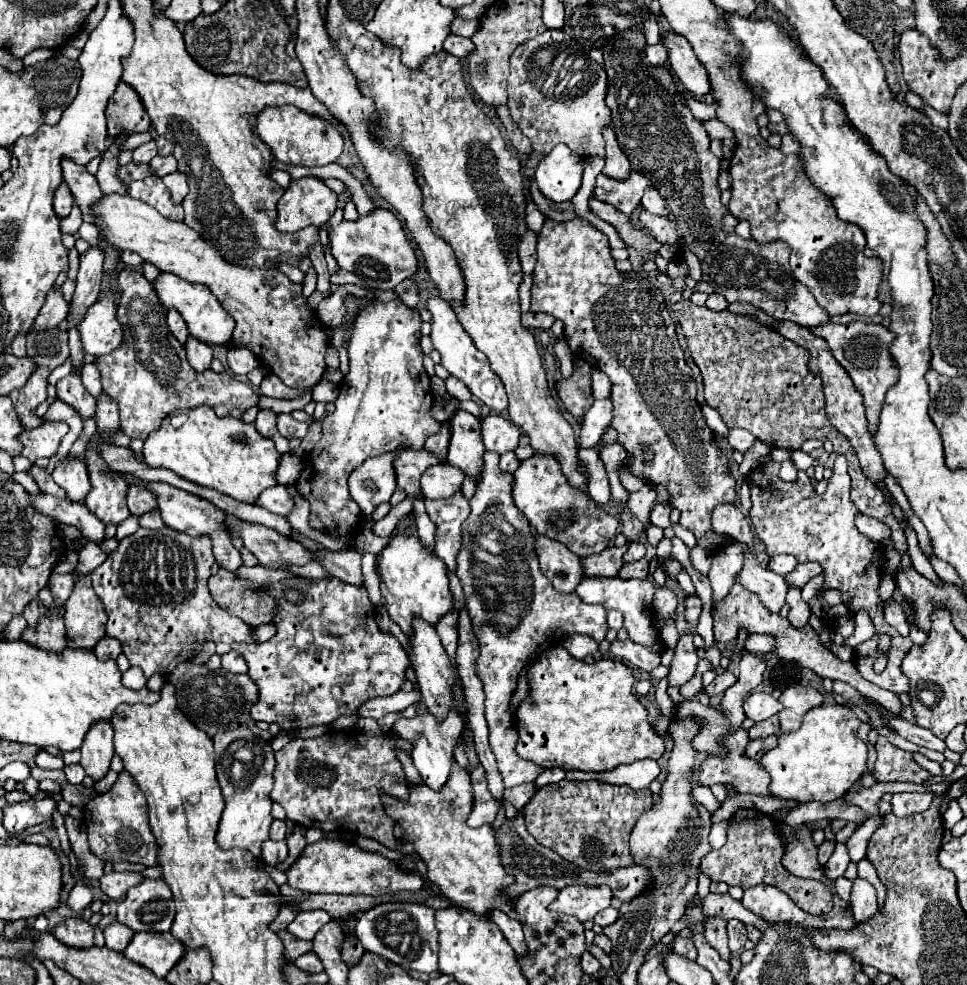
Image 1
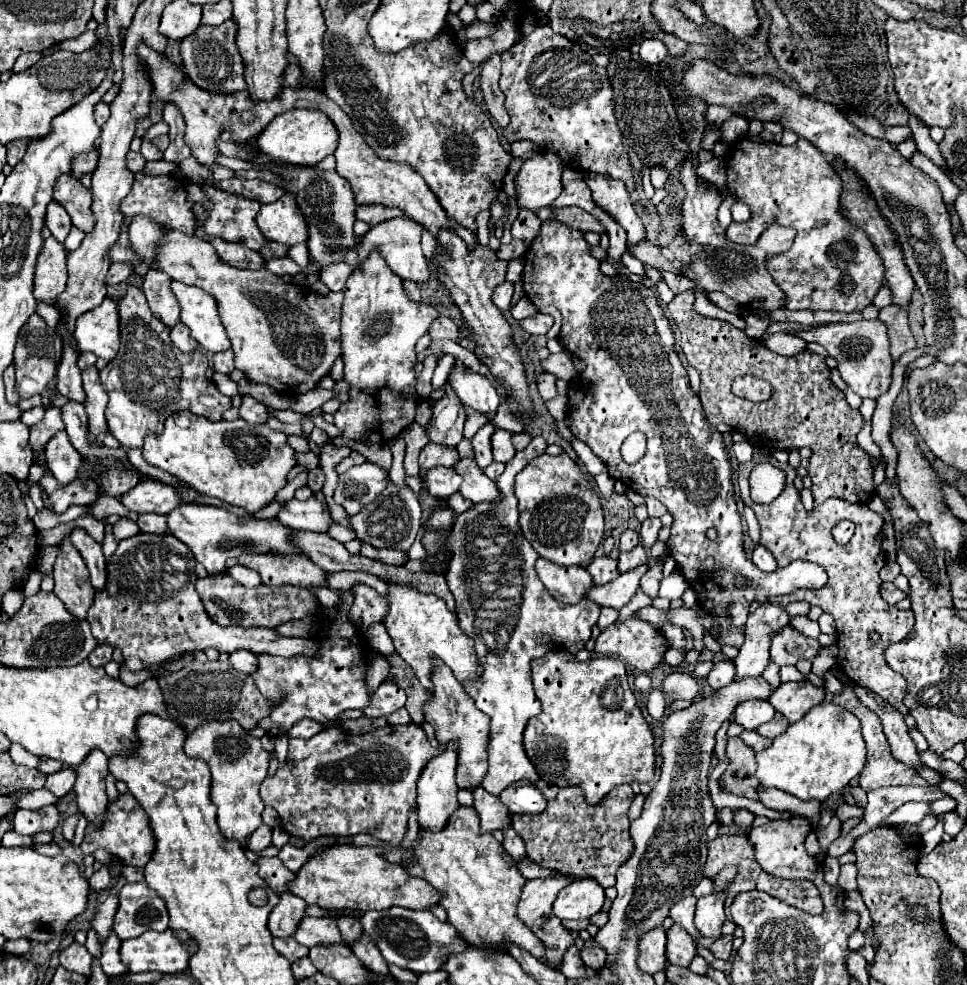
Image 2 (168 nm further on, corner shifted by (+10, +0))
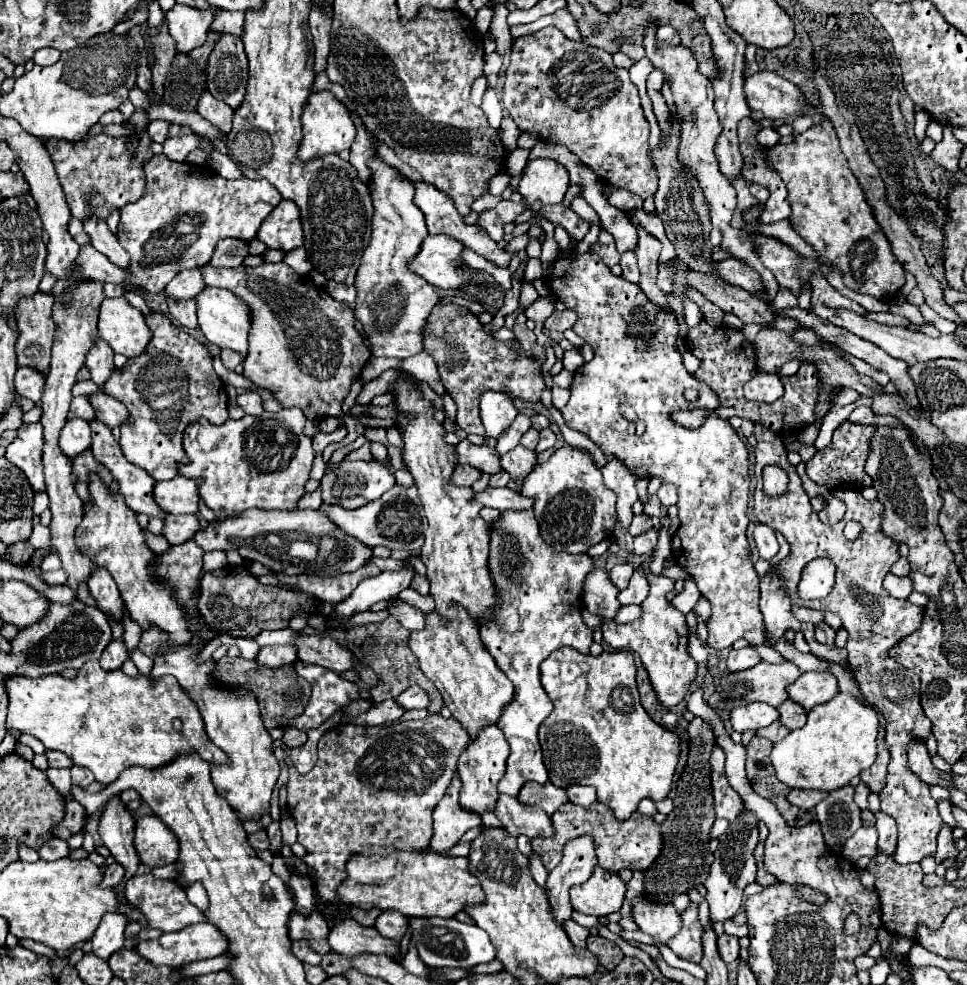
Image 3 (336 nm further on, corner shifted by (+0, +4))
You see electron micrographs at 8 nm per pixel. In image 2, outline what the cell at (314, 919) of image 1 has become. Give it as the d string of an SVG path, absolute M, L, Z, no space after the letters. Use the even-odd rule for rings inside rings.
M305 916L305 920L301 920L301 926L297 926L297 932L293 934L293 938L307 948L313 948L317 944L341 942L337 922L331 916L325 916L325 918Z

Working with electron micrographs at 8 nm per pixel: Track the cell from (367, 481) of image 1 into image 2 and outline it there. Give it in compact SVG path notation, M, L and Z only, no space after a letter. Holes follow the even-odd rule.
M365 462L353 466L339 476L339 486L333 494L333 500L341 504L349 514L361 512L371 500L375 500L387 486L387 472L373 464Z

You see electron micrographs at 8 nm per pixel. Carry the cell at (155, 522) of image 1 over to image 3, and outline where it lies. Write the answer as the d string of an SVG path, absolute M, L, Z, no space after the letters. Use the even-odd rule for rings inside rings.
M169 514L165 518L165 528L163 536L169 540L169 544L183 544L187 540L193 540L195 532L199 532L199 522L197 516L175 516Z

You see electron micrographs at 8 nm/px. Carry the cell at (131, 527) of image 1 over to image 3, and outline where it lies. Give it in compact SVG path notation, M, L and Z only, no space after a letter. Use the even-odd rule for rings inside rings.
M145 530L145 536L147 536L147 544L151 546L151 550L153 550L155 554L161 554L161 552L165 552L165 550L171 546L165 536L155 536L155 534L151 534L149 530Z

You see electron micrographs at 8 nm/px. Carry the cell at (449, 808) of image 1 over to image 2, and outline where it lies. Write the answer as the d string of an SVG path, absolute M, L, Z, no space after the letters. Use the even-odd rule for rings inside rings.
M459 804L441 832L419 830L419 844L413 848L413 858L403 862L403 866L409 874L419 876L439 892L445 892L439 904L447 910L449 924L453 924L469 944L481 946L483 942L501 948L499 944L515 942L537 960L545 962L543 944L515 914L521 888L527 880L519 874L505 848L489 832L479 832L479 816L473 806Z

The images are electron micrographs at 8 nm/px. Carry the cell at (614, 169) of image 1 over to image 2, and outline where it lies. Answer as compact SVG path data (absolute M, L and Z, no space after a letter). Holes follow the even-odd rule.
M589 174L585 182L593 192L593 200L627 230L627 240L631 244L645 238L643 222L633 208L633 200L623 180L613 180L611 176L601 174Z

